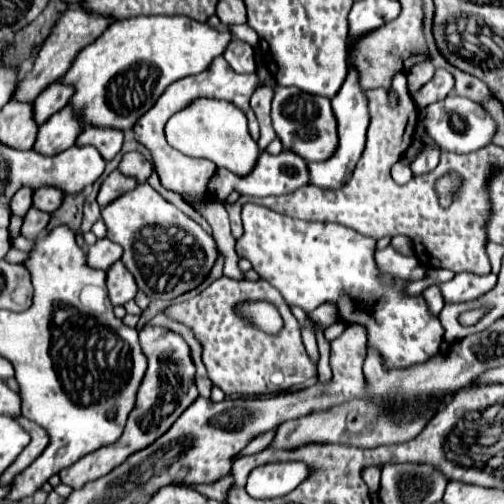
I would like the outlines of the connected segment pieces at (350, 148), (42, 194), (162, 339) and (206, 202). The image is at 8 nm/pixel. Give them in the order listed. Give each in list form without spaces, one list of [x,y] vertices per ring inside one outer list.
[[[349,66],[349,74],[345,78],[345,84],[341,86],[339,94],[331,100],[333,104],[333,112],[337,118],[337,130],[339,130],[339,146],[335,150],[335,154],[325,160],[325,162],[309,162],[309,182],[313,186],[325,188],[325,190],[337,190],[341,188],[345,182],[349,182],[363,150],[365,150],[365,134],[367,134],[367,126],[369,126],[369,112],[365,106],[365,94],[357,84],[357,72]]]
[[[51,186],[33,192],[33,208],[43,210],[43,212],[47,212],[47,214],[55,212],[55,210],[59,208],[61,200],[63,200],[63,194],[57,192],[57,190],[53,190]]]
[[[145,326],[139,330],[139,344],[147,358],[149,368],[139,386],[135,408],[131,410],[125,430],[117,442],[113,442],[109,446],[101,446],[99,450],[85,454],[75,464],[71,464],[59,472],[61,482],[69,484],[75,490],[85,486],[91,480],[97,480],[97,478],[109,474],[113,468],[121,466],[131,454],[153,444],[159,436],[163,436],[173,426],[173,422],[179,418],[179,414],[197,398],[197,386],[193,380],[195,366],[189,356],[189,348],[179,334],[165,330],[165,328]]]
[[[199,196],[195,200],[195,210],[209,222],[209,226],[213,230],[213,238],[217,242],[217,248],[225,256],[225,270],[223,270],[225,276],[233,278],[233,280],[243,280],[243,272],[237,266],[239,256],[235,252],[235,238],[231,234],[227,210],[221,206],[221,202],[211,200],[207,196]]]

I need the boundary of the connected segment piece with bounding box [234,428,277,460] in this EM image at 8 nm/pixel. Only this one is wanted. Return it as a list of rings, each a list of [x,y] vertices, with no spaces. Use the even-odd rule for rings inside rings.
[[[277,428],[268,431],[254,440],[252,440],[242,451],[239,453],[234,460],[236,460],[239,457],[245,456],[245,455],[251,455],[257,452],[260,452],[264,450],[270,443],[271,440],[273,440],[275,434],[277,432]]]

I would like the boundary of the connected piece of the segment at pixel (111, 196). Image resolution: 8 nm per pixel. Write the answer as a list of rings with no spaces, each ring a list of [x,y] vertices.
[[[113,170],[113,172],[105,178],[105,182],[103,182],[103,186],[101,186],[99,194],[97,194],[97,202],[99,202],[99,206],[107,206],[109,202],[113,202],[113,200],[119,198],[121,194],[133,190],[135,186],[137,186],[137,180],[135,180],[135,178],[131,178],[131,176],[125,178],[123,172]]]

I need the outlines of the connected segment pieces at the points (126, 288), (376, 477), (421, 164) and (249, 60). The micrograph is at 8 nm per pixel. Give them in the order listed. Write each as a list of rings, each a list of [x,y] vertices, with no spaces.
[[[117,260],[107,270],[107,288],[109,288],[109,300],[113,306],[121,306],[121,304],[133,300],[133,296],[137,294],[135,278],[121,260]]]
[[[367,468],[367,470],[363,470],[363,480],[365,480],[370,493],[377,493],[379,491],[380,476],[381,468]]]
[[[429,148],[429,150],[424,150],[417,156],[410,164],[410,168],[414,175],[422,175],[431,172],[437,164],[439,164],[439,150]]]
[[[231,40],[223,58],[229,62],[229,66],[237,74],[251,74],[255,72],[255,58],[253,58],[253,48],[243,42],[243,40]]]

